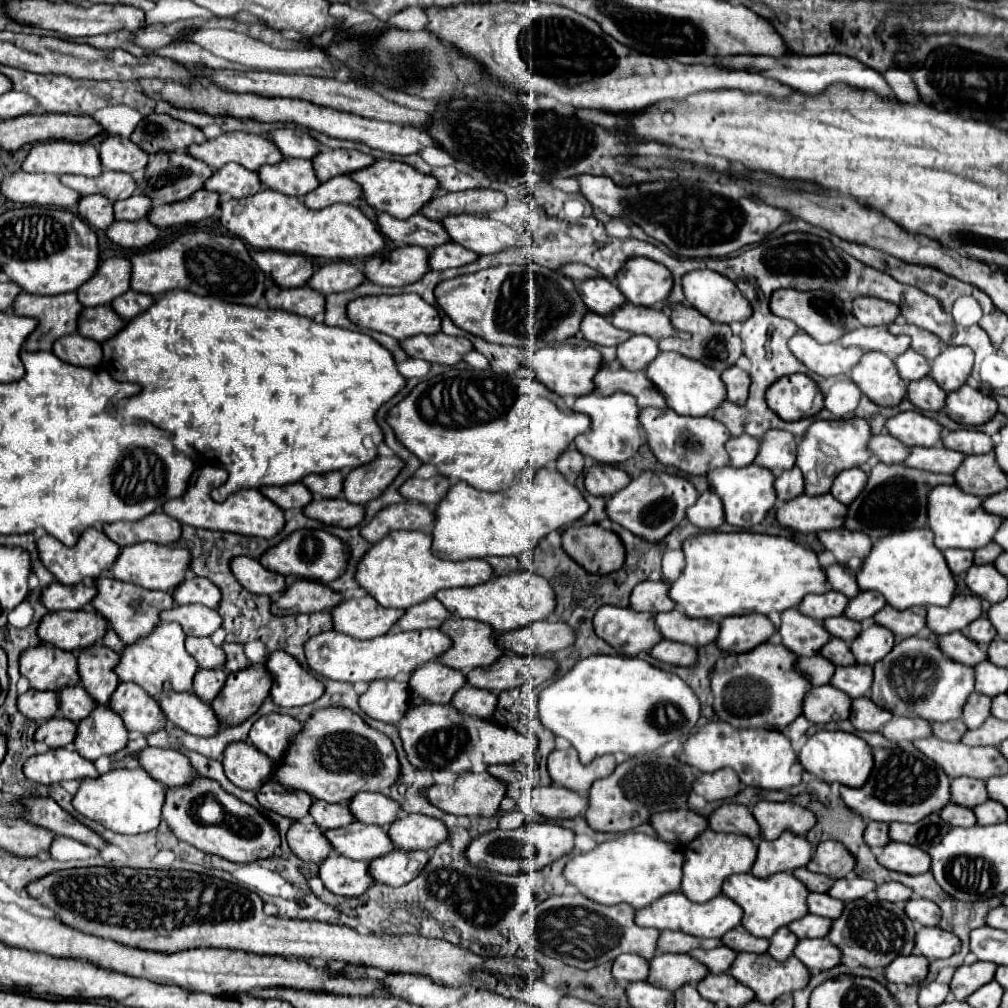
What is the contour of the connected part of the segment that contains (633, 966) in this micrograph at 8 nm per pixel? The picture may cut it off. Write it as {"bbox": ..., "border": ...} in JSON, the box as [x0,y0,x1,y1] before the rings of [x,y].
{"bbox":[613,953,649,983],"border":[[[625,953],[619,955],[613,961],[613,977],[619,983],[629,983],[629,981],[645,981],[645,973],[649,973],[647,959],[637,957],[635,953]]]}

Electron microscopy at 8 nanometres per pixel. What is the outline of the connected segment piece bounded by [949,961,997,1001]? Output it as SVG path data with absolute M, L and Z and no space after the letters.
M973 963L973 965L961 965L955 969L955 975L951 979L951 995L955 999L965 999L969 997L973 991L977 991L981 985L993 981L993 973L995 973L995 965L993 963Z

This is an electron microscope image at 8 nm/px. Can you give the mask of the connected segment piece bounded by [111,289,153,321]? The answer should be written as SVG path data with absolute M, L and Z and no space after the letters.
M129 289L127 293L119 295L119 297L111 303L111 307L115 309L115 313L117 313L121 319L129 321L129 319L133 319L137 313L143 313L151 303L153 303L153 297Z

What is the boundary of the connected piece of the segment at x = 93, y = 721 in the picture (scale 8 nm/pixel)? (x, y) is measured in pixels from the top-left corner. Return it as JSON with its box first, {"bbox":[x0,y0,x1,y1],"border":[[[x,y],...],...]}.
{"bbox":[73,705,127,761],"border":[[[95,705],[95,709],[91,711],[89,717],[77,721],[77,733],[73,739],[73,745],[77,749],[77,753],[89,761],[101,757],[101,755],[113,755],[119,749],[123,749],[127,743],[127,729],[121,725],[121,717],[117,717],[117,713],[113,713],[111,709],[103,707],[103,705]]]}

